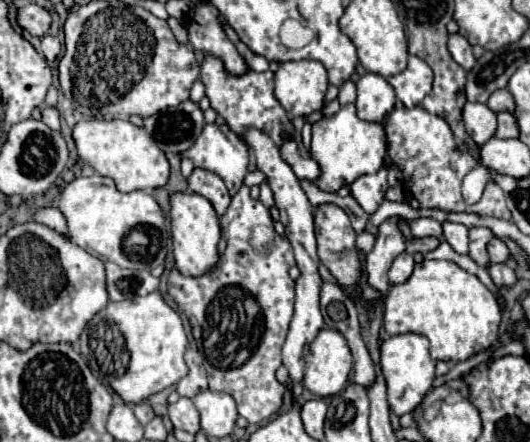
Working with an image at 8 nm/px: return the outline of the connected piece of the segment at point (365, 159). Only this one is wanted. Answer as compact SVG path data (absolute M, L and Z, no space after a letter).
M345 81L339 89L341 109L313 123L313 141L311 141L311 159L315 159L321 167L321 175L313 181L325 193L337 193L343 183L351 185L357 177L367 173L377 173L387 159L387 137L381 123L363 121L355 115L355 83Z

